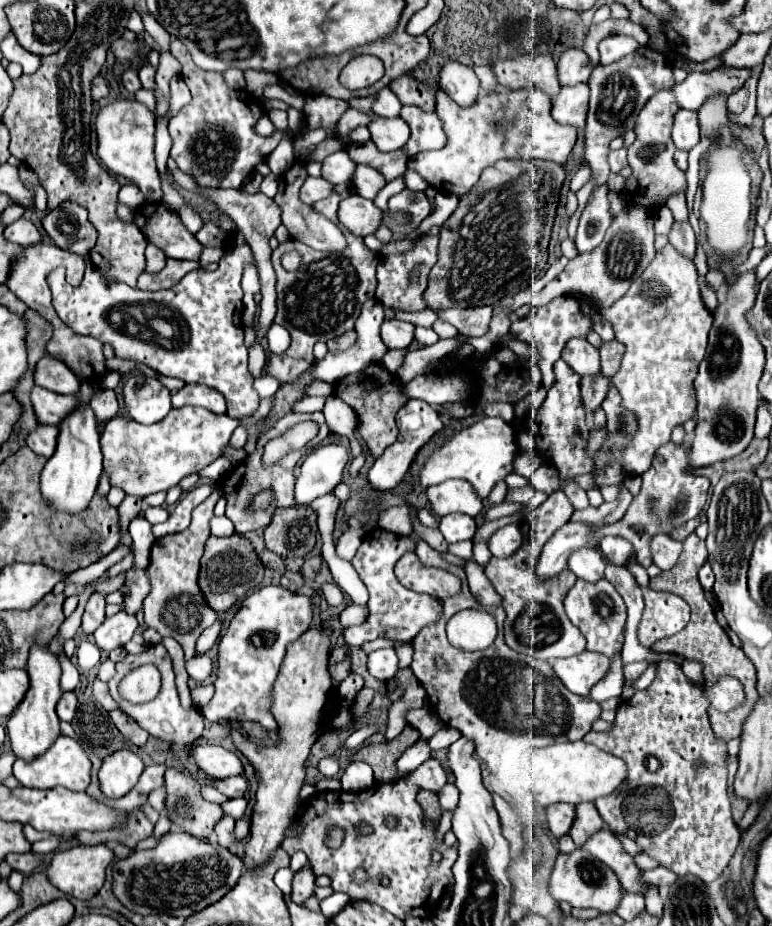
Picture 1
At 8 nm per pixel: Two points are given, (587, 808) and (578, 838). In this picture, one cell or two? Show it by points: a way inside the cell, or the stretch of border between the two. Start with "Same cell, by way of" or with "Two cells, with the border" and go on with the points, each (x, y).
Same cell, by way of (579, 836)

